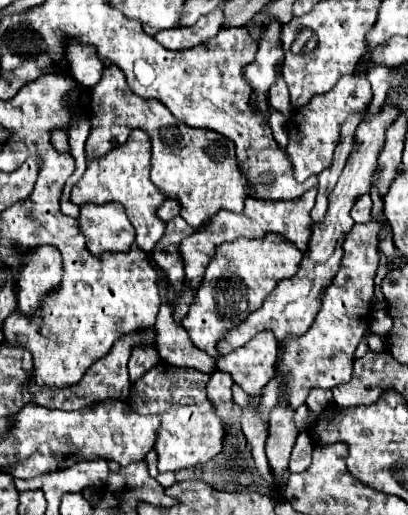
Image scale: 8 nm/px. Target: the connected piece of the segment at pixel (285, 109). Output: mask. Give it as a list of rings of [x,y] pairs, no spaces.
[[[278,76],[276,84],[270,88],[270,106],[274,110],[278,110],[280,114],[288,116],[290,112],[294,112],[294,106],[290,106],[290,96],[288,96],[288,88],[282,76]]]

